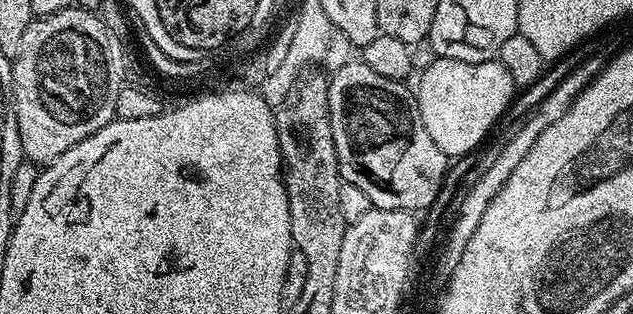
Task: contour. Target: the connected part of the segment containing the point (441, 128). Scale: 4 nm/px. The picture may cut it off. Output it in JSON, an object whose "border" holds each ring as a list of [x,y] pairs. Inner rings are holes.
{"border":[[[438,58],[430,66],[426,66],[424,72],[419,73],[420,85],[415,85],[414,95],[416,97],[416,105],[422,114],[422,126],[426,126],[426,134],[430,134],[430,138],[434,138],[434,146],[438,146],[438,150],[442,150],[450,158],[459,158],[473,151],[485,143],[486,137],[496,127],[501,116],[505,115],[508,105],[514,99],[514,85],[510,74],[506,70],[506,66],[500,64],[499,59],[487,60],[486,62],[458,62],[454,58]]]}

